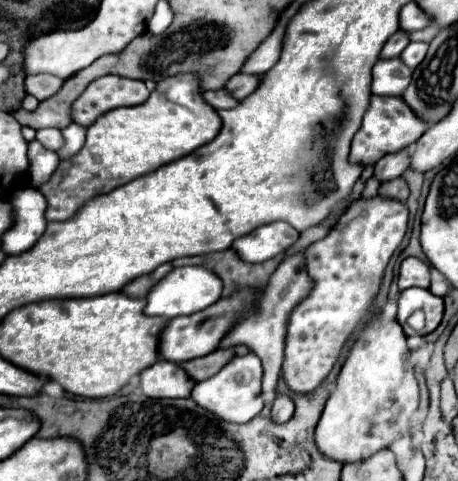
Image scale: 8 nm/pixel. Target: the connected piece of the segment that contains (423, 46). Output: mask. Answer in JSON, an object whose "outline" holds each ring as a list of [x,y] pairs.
{"outline":[[[410,42],[410,46],[400,54],[400,58],[404,60],[406,66],[416,68],[424,60],[426,52],[428,52],[428,44],[426,42]]]}

